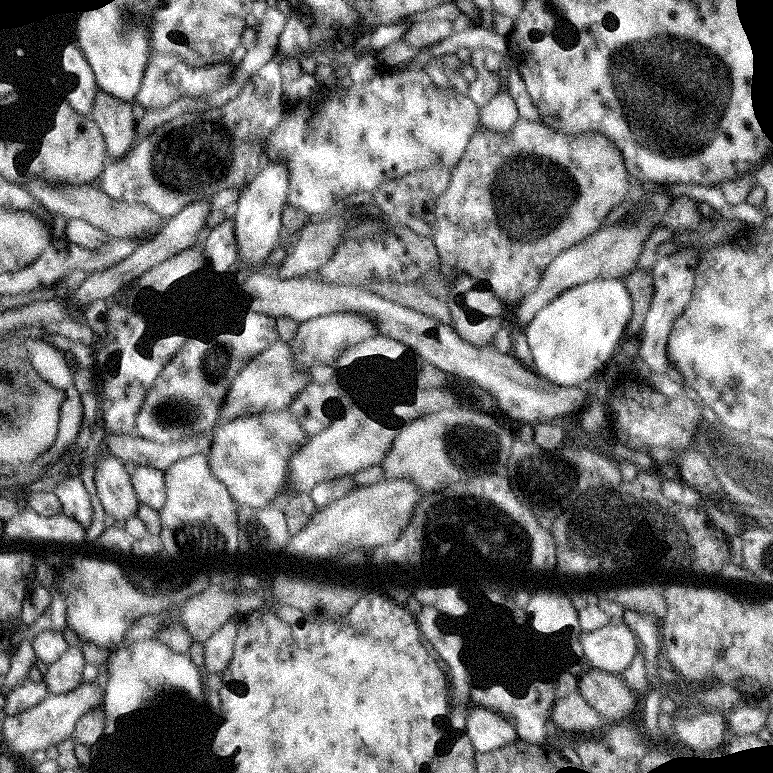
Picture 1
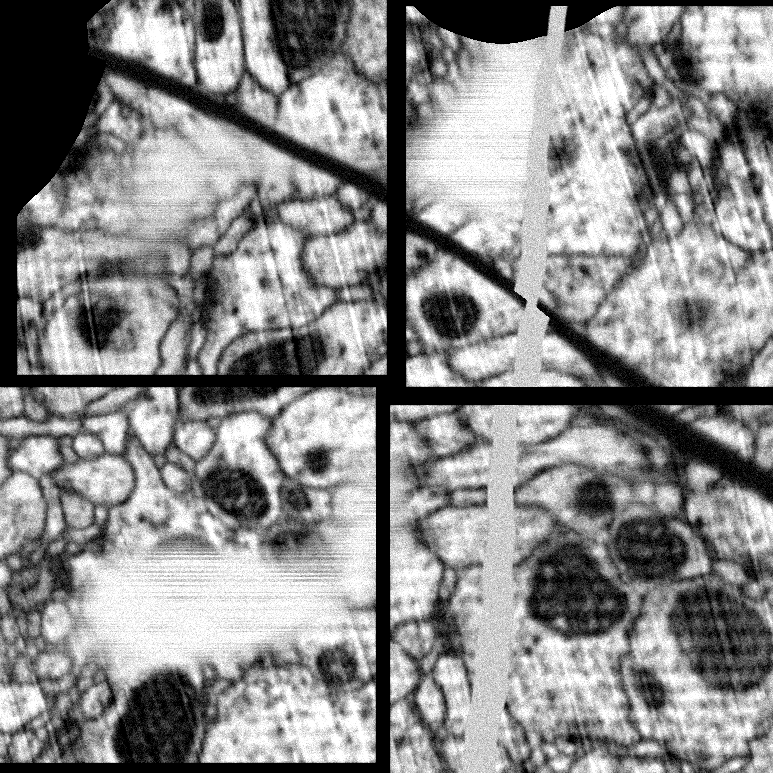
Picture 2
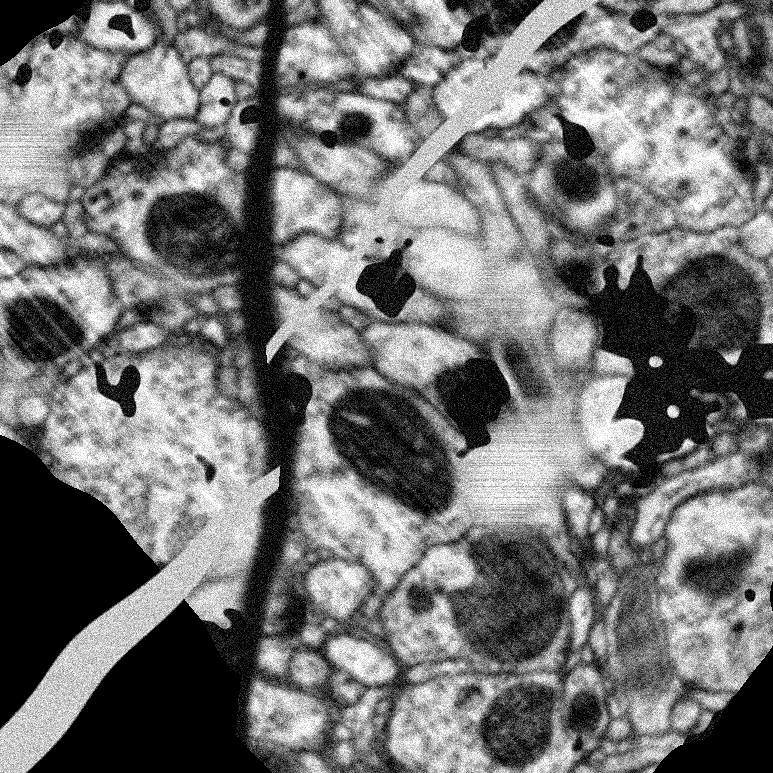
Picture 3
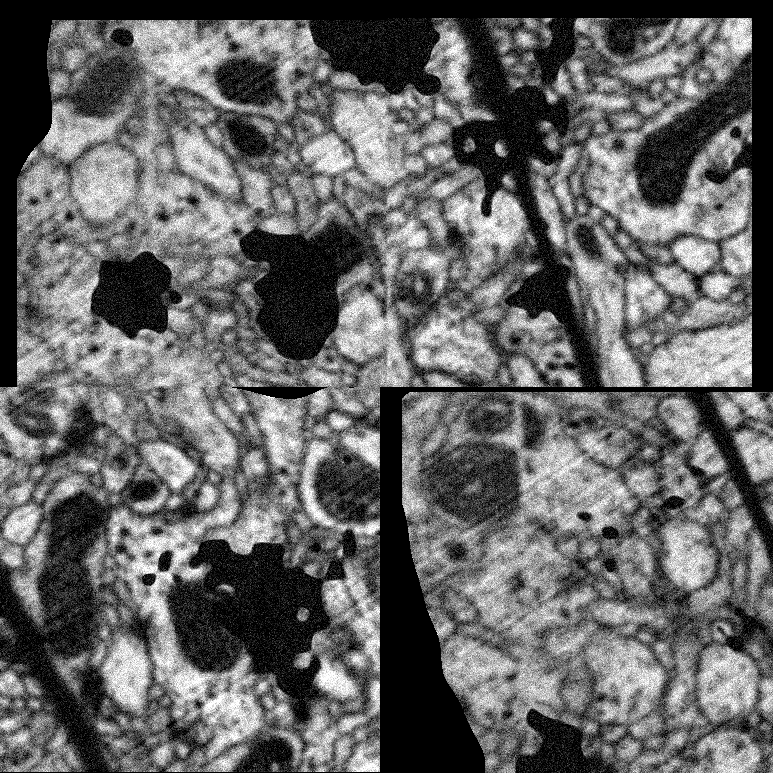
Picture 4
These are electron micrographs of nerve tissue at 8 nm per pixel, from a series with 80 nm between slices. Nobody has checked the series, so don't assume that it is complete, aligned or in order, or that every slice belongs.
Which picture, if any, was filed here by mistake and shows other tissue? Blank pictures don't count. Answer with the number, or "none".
4

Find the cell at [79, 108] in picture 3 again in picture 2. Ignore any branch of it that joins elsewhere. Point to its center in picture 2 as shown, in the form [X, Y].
[13, 515]

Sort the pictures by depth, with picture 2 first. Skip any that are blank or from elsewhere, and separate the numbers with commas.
2, 1, 3

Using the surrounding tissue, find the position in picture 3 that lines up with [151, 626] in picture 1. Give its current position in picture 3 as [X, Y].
[126, 259]

